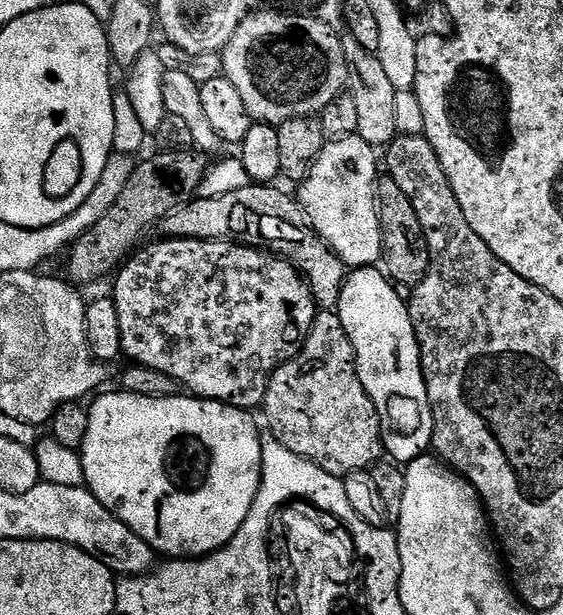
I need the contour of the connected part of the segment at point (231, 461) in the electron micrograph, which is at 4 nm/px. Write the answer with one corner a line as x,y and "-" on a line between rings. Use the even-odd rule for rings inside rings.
125,392
117,393
99,393
93,399
95,402
89,403
88,436
84,436
84,444
80,451
86,477
85,489
94,494
96,500
100,500
100,504
104,508
108,508
108,512
112,512
120,521
128,524
128,528
132,528
132,532
136,532
136,536
140,536
140,540
144,540
154,549
155,555
167,554
165,557
170,560
189,560
212,554
215,550
227,546
232,540
232,536
236,536
236,532
240,532
240,524
244,524
248,512
252,512
252,504
256,500
256,492
260,488
262,479
262,434
260,429
258,430
257,424
250,419
253,417
247,411
237,410
236,407
228,406
224,402
197,396
149,398

